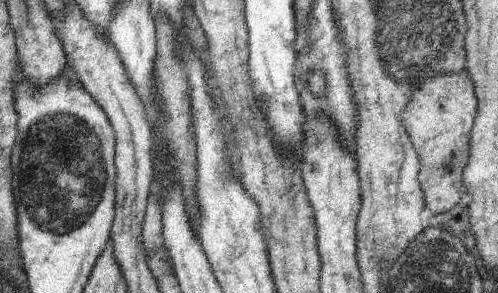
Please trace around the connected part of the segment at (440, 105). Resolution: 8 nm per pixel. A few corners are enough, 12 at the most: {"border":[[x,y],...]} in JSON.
{"border":[[465,68],[413,88],[401,124],[433,216],[467,192],[477,96]]}

